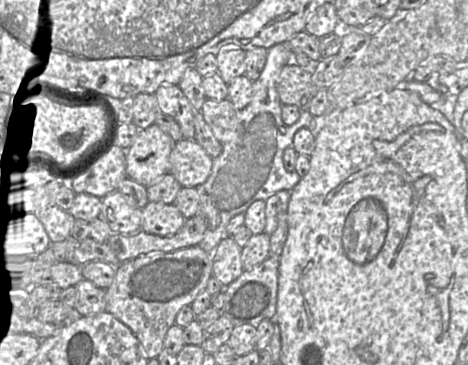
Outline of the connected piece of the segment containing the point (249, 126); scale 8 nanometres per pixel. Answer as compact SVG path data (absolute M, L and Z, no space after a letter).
M279 43L268 49L266 63L257 80L252 84L252 96L249 104L237 112L237 120L233 138L222 145L221 153L213 160L211 173L205 183L196 189L199 195L199 214L207 223L207 231L200 243L201 247L210 255L227 236L229 221L238 214L244 214L249 206L259 200L266 201L280 191L291 191L301 180L295 171L287 171L283 163L284 151L292 146L294 135L302 128L308 128L316 134L317 118L309 111L301 111L299 119L292 125L286 125L282 120L282 103L276 90L276 82L282 68L291 63L293 54L287 44Z

